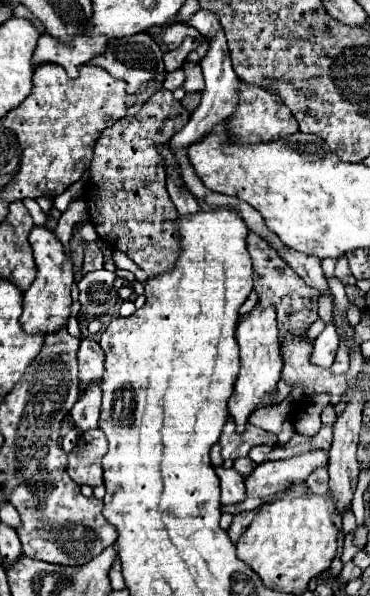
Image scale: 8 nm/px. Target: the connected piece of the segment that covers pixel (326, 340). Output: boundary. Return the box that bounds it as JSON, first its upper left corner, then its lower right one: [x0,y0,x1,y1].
[312,324,338,368]

